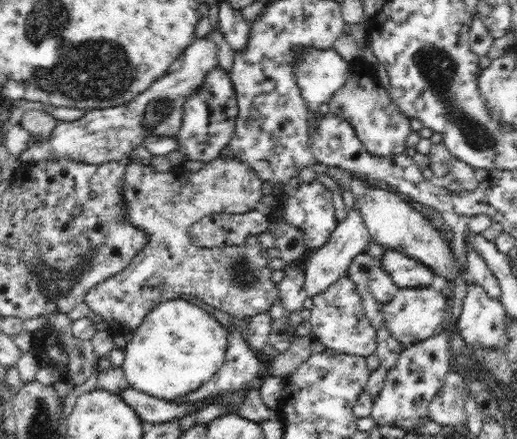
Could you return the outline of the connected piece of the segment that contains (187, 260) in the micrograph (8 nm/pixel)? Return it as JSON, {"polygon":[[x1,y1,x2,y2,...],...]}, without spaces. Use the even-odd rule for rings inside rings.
{"polygon":[[216,158,207,162,200,171,179,171,177,167,165,171,155,171,151,166,145,166,132,160,126,166,126,175,121,183,121,213,119,222,127,222,143,230,147,234,147,243,137,251,131,263,105,281,87,291,84,303,89,306,90,315,107,323,107,329,113,335,123,331,134,332,147,313,159,303,175,300,185,296,193,296,203,304,215,310,229,313,235,319,253,317,269,312,275,299,278,299,278,284,271,280,273,268,269,266,270,259,267,249,261,245,258,235,249,235,243,245,229,245,218,248,201,248,190,239,191,226,202,217,225,212,229,214,244,214,255,209,261,199,263,181,239,159,222,160]]}

